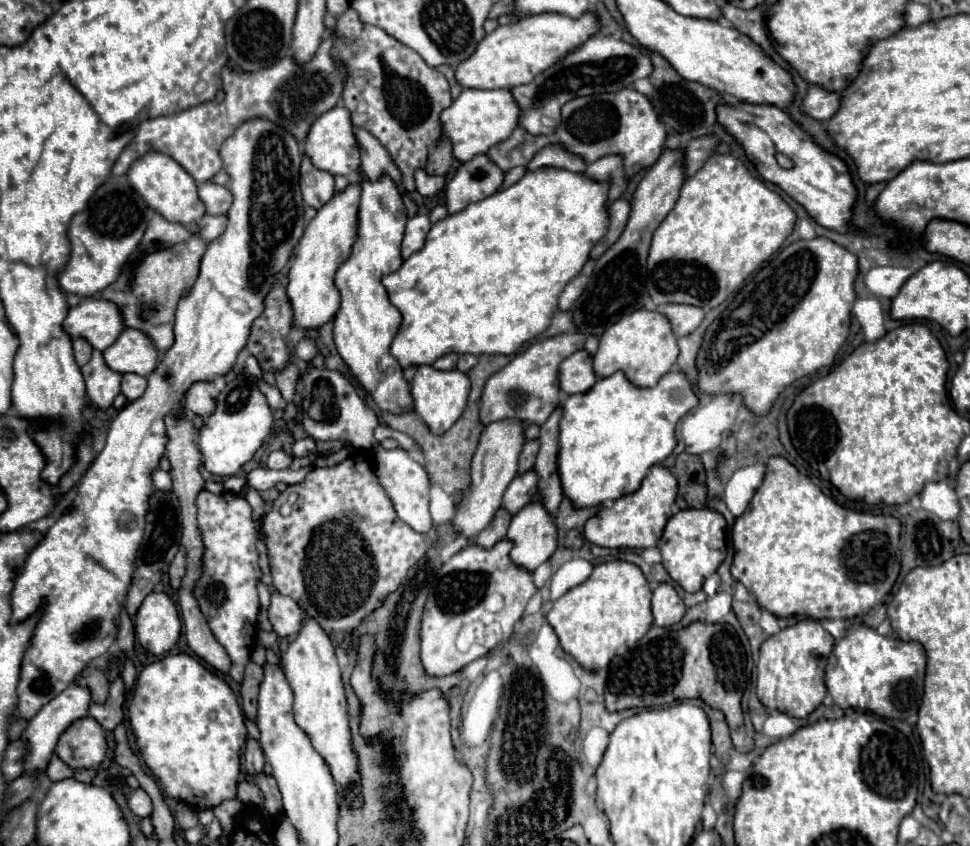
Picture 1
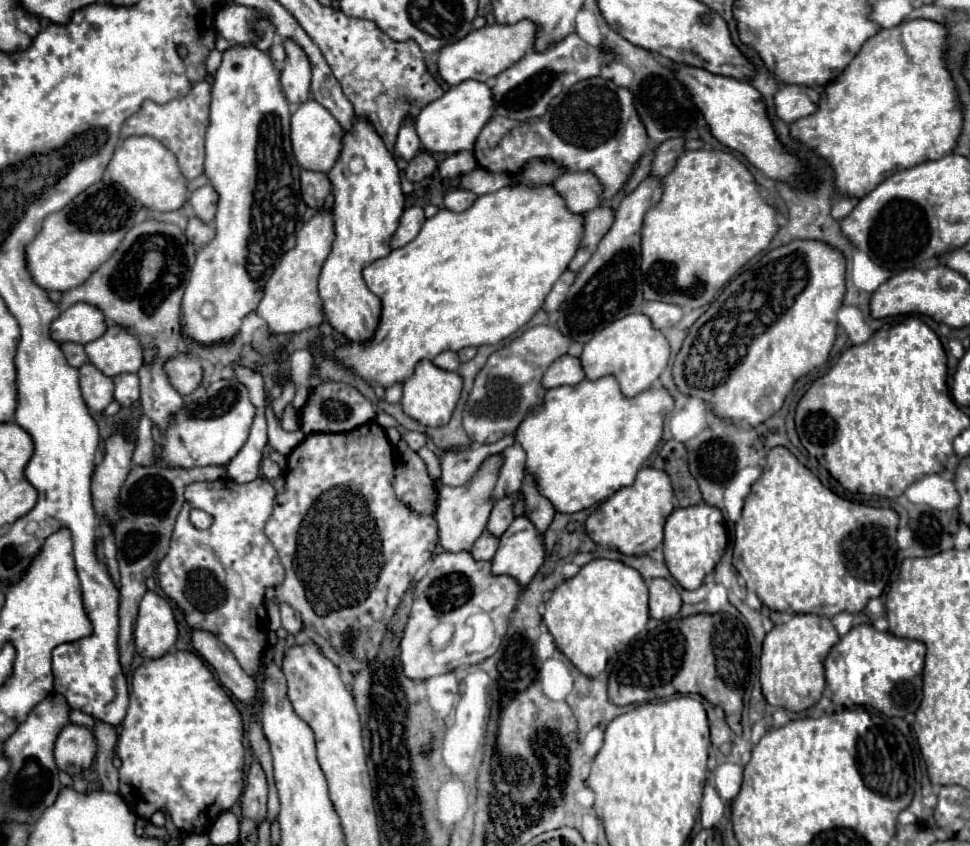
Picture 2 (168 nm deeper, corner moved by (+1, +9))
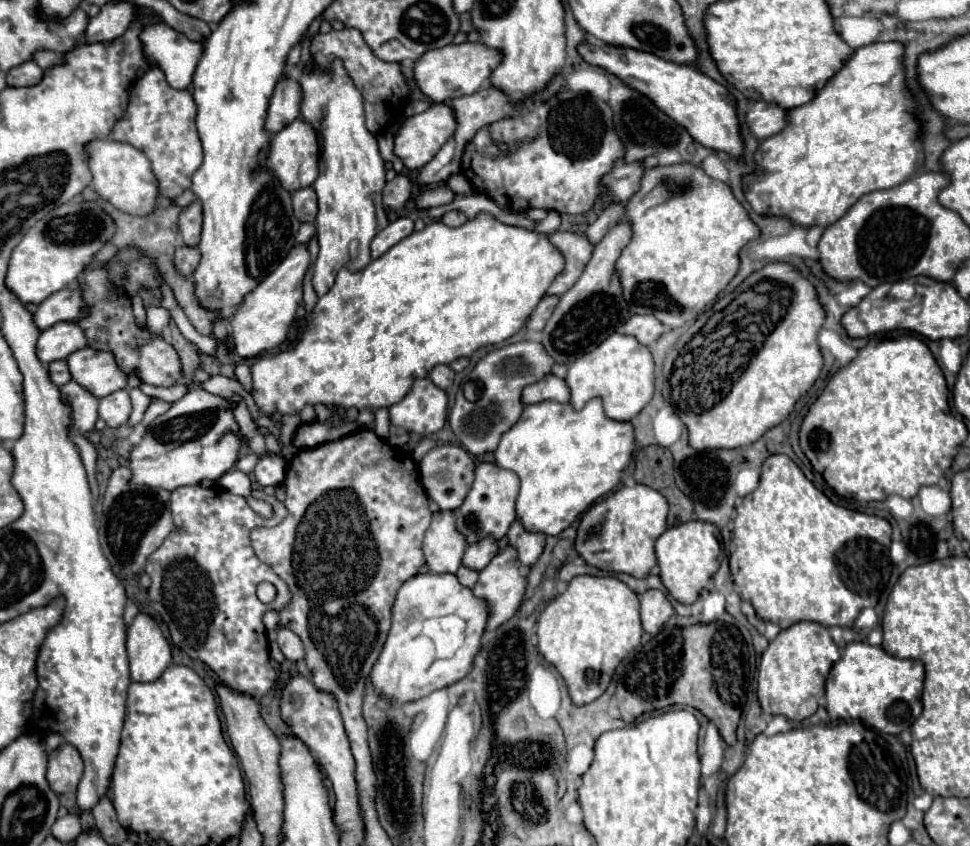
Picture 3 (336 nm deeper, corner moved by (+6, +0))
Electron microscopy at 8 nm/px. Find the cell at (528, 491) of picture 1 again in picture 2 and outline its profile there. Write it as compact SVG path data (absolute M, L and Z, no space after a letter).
M503 497L503 501L495 501L495 507L493 507L489 523L487 523L487 531L501 537L513 519L515 519L513 501L507 501L507 497Z

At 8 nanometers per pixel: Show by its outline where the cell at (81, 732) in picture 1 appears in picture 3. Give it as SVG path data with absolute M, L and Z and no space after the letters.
M60 744L48 758L48 782L56 794L74 794L82 778L82 758L70 744Z

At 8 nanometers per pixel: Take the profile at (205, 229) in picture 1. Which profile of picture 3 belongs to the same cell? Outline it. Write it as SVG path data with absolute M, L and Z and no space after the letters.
M182 246L176 250L176 256L174 256L174 266L176 270L186 276L186 278L192 278L196 266L200 262L200 254L196 248L190 248L190 246Z

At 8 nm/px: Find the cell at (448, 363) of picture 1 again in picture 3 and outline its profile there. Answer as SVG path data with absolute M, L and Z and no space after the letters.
M434 366L434 370L430 372L430 380L432 380L438 388L446 390L446 388L452 384L452 380L454 380L454 372L452 372L448 366Z

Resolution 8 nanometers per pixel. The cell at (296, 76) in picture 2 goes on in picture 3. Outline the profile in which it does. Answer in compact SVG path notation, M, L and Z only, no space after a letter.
M282 78L276 84L274 94L270 98L268 116L266 116L266 132L276 134L278 130L294 122L300 116L300 100L302 100L302 92L298 82Z

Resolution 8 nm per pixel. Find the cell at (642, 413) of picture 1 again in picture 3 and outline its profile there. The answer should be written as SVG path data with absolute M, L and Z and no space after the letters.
M592 398L582 410L574 410L570 404L538 402L526 406L522 418L500 438L498 450L494 450L494 464L498 468L514 470L520 476L520 494L516 502L516 518L526 532L540 532L546 536L558 536L568 528L590 504L608 494L622 476L622 470L632 460L634 428L628 422L614 422L606 418L602 400Z

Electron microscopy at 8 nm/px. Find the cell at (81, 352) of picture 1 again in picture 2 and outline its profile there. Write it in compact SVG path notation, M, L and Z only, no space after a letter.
M69 341L69 343L63 343L61 349L63 349L69 365L73 365L73 367L81 367L81 365L87 361L85 347L79 345L79 343L71 343L71 341Z

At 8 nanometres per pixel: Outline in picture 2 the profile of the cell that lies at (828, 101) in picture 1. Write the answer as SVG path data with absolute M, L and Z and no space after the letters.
M783 85L775 95L777 115L787 123L815 113L815 105L819 105L819 91L807 89L805 85Z

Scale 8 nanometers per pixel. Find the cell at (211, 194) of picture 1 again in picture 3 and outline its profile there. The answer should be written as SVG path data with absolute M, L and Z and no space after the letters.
M194 202L188 208L184 208L180 214L178 226L180 226L180 234L182 234L184 244L196 248L200 232L202 232L202 206L198 202Z

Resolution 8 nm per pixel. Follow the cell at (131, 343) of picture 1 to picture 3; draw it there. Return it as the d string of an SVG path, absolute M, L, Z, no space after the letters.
M82 348L70 354L66 364L72 380L96 398L104 398L116 390L126 388L126 374L122 374L110 352Z

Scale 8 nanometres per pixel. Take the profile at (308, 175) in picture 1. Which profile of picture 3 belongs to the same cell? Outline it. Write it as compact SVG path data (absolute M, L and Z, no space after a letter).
M300 188L298 192L294 192L292 206L294 206L294 216L300 222L314 222L318 212L318 198L312 188Z

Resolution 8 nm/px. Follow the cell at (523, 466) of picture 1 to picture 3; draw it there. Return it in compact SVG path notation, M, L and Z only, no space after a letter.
M480 464L476 468L476 480L464 498L462 506L454 512L456 516L456 530L464 536L466 544L480 542L484 538L500 540L506 536L510 524L516 520L516 496L518 496L518 476L512 470L502 470L496 464Z

